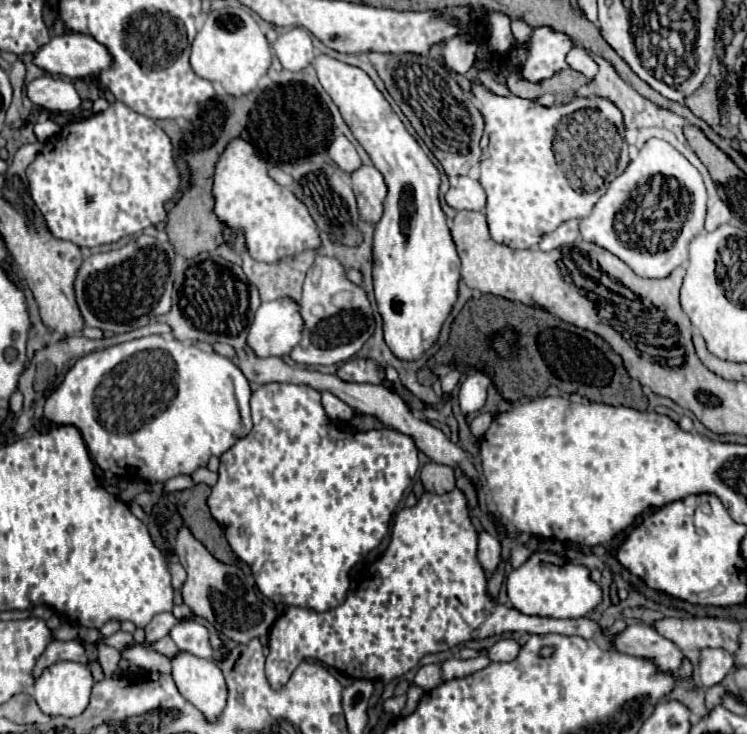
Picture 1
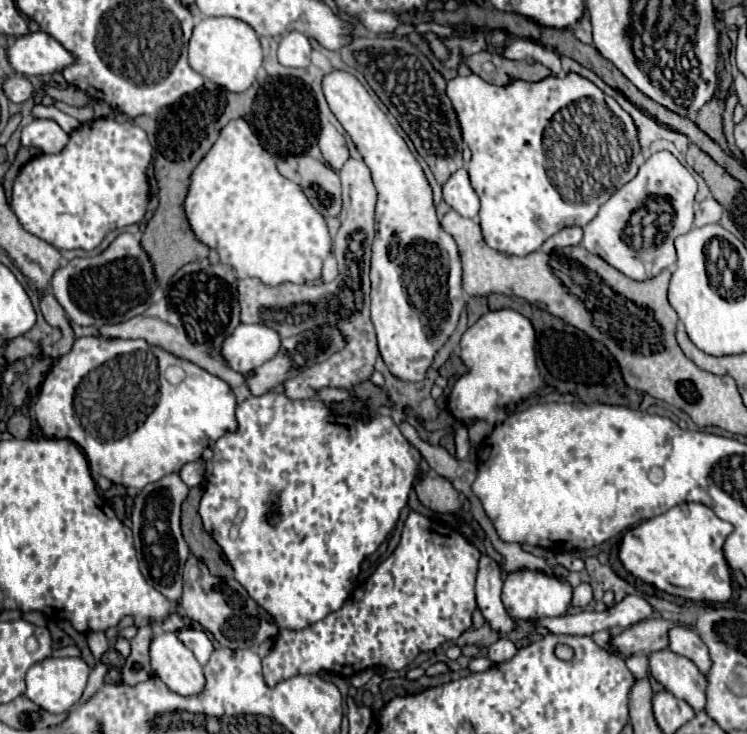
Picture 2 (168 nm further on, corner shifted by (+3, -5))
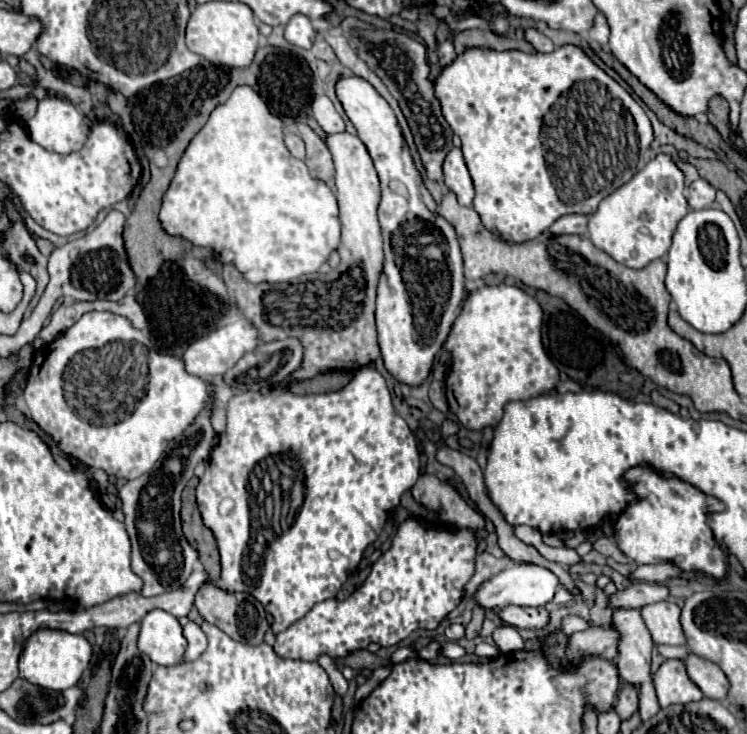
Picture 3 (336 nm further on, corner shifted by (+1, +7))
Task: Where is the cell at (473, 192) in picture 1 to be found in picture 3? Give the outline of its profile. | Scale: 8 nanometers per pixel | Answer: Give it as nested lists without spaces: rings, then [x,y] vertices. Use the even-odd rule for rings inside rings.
[[[454,146],[446,160],[444,160],[444,182],[446,186],[456,194],[458,202],[462,206],[472,206],[474,200],[474,186],[472,186],[472,178],[470,172],[466,168],[466,162],[462,158],[462,150],[458,146]]]

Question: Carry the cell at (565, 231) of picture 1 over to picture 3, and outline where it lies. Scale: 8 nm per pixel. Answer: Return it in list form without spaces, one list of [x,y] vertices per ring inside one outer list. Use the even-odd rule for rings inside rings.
[[[572,214],[572,216],[562,216],[550,226],[552,234],[578,234],[584,236],[588,234],[588,216]]]

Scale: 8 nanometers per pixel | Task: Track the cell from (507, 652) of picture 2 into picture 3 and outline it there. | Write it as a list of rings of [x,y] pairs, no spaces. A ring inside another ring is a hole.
[[[508,624],[496,628],[492,632],[492,638],[494,638],[496,646],[500,648],[500,652],[504,652],[504,654],[510,654],[510,652],[516,652],[516,650],[524,648],[524,640],[518,634],[518,630],[514,626],[508,626]]]

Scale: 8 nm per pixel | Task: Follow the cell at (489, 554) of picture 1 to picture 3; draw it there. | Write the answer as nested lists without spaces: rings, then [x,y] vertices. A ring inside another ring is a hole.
[[[506,606],[502,612],[498,612],[498,616],[514,626],[514,628],[526,628],[526,630],[540,630],[548,626],[550,620],[550,612],[542,606],[542,608],[518,608],[518,606]]]

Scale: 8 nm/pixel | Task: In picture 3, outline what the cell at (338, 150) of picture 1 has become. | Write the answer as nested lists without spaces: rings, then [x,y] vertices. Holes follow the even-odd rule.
[[[316,96],[312,100],[312,112],[324,132],[342,132],[344,120],[336,120],[336,108],[328,96]]]

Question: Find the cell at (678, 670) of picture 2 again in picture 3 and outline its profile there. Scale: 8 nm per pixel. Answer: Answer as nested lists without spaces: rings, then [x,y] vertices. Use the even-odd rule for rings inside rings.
[[[690,654],[684,662],[688,668],[688,676],[692,678],[692,682],[696,682],[696,686],[704,692],[706,698],[712,698],[718,702],[726,700],[730,682],[718,664],[710,660],[702,660],[700,656],[694,656],[694,654]]]

